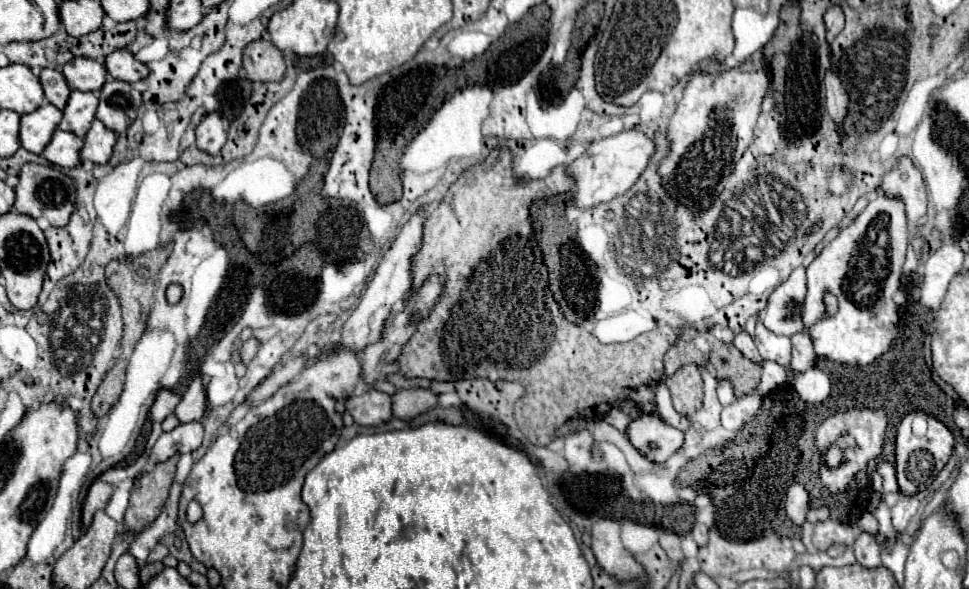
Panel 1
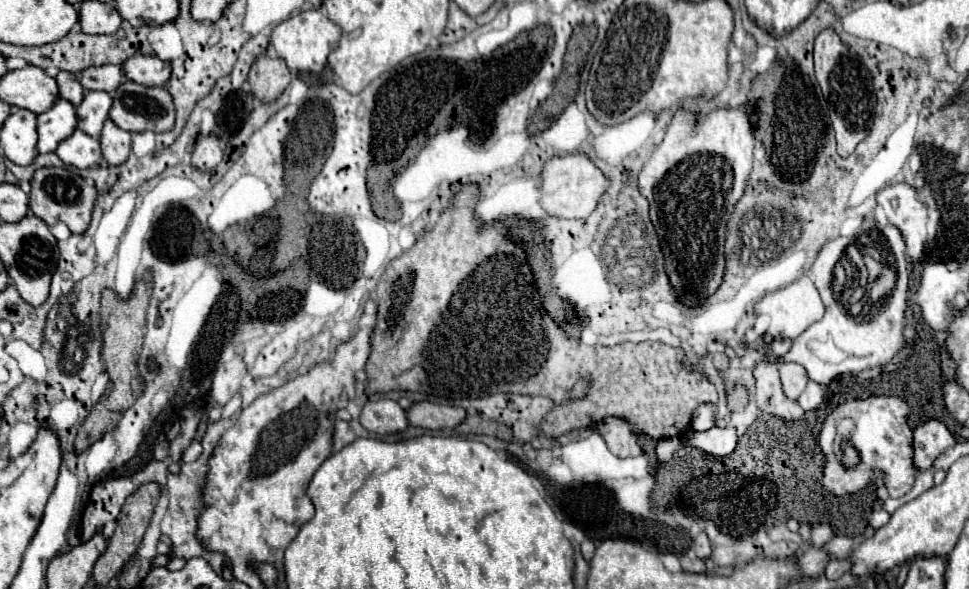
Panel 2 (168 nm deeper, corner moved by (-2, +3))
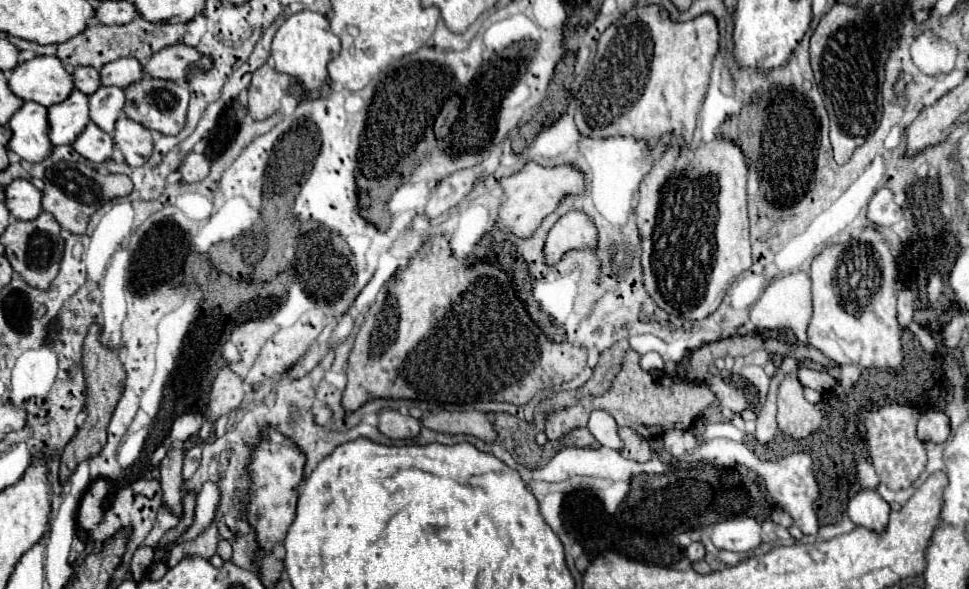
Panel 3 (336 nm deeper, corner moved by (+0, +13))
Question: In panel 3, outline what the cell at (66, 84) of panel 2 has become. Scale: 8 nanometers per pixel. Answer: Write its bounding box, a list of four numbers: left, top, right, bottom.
[74,67,102,95]

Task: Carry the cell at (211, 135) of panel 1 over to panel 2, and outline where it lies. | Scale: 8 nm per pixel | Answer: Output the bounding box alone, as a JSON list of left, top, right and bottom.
[192,135,222,171]

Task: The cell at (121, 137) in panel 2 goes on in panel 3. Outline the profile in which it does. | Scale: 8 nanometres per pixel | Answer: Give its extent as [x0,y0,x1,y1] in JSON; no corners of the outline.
[114,117,154,167]

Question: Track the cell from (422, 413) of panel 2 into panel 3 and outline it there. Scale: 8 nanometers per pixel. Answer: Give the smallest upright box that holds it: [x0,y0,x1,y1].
[420,411,496,443]

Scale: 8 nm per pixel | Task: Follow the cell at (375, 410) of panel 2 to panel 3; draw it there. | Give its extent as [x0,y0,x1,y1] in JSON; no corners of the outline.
[380,411,420,439]

